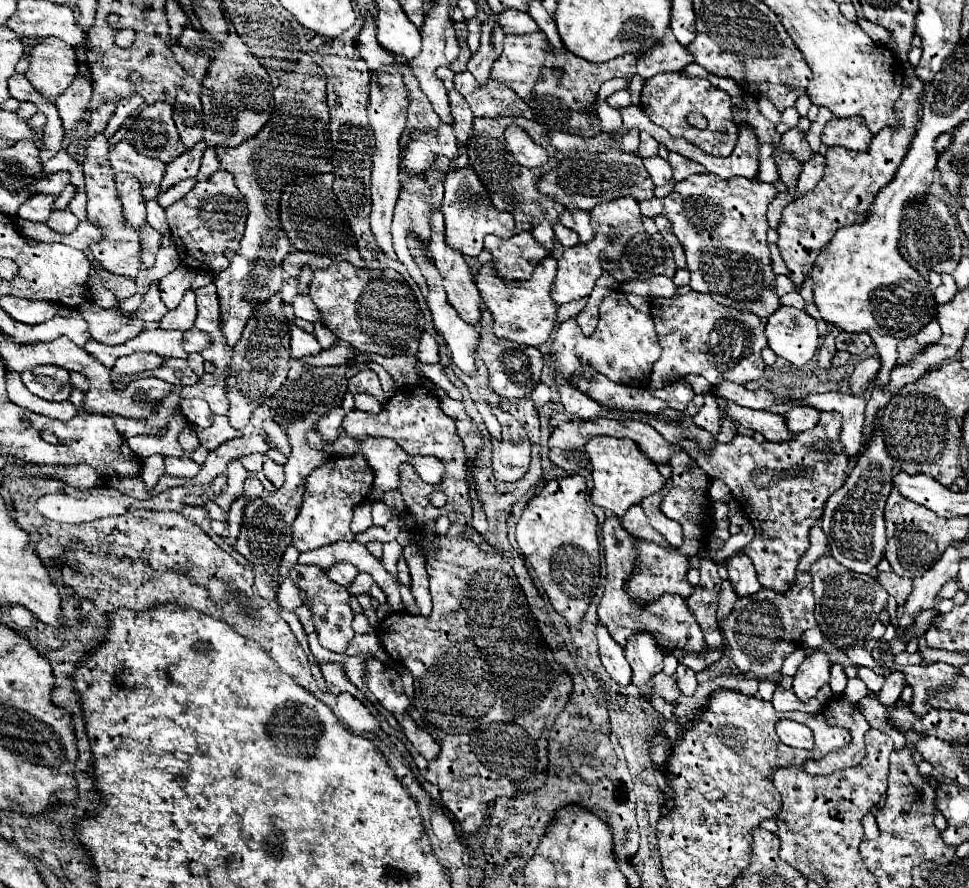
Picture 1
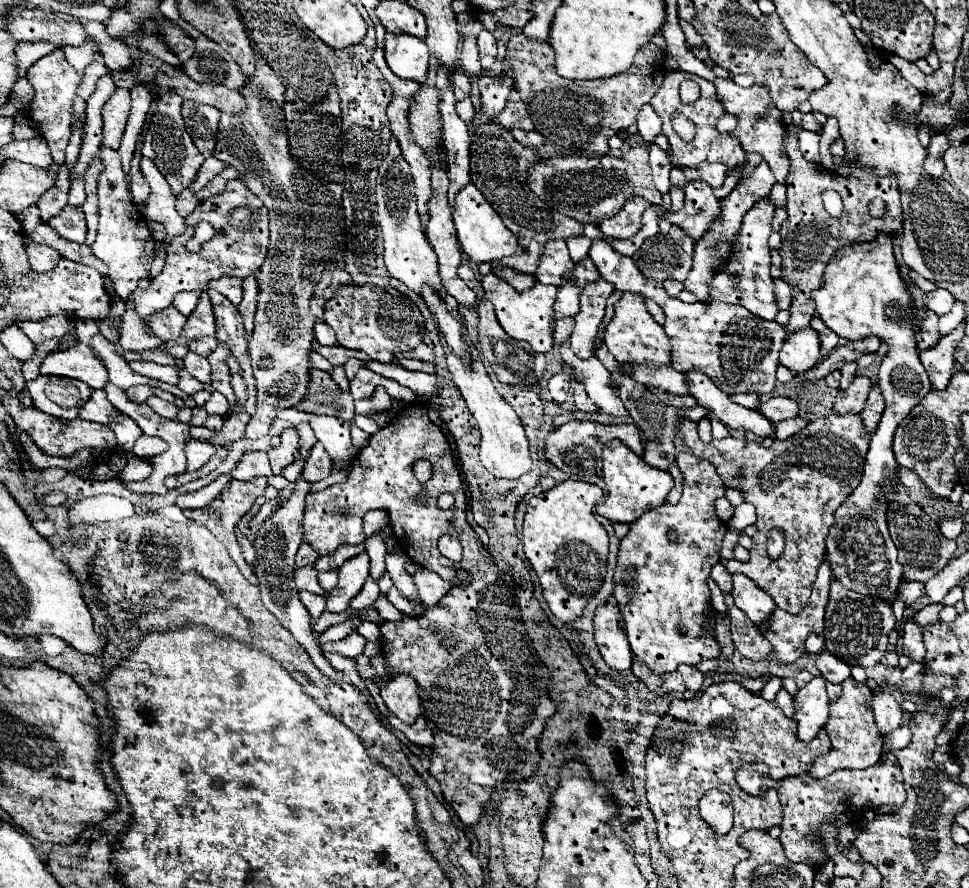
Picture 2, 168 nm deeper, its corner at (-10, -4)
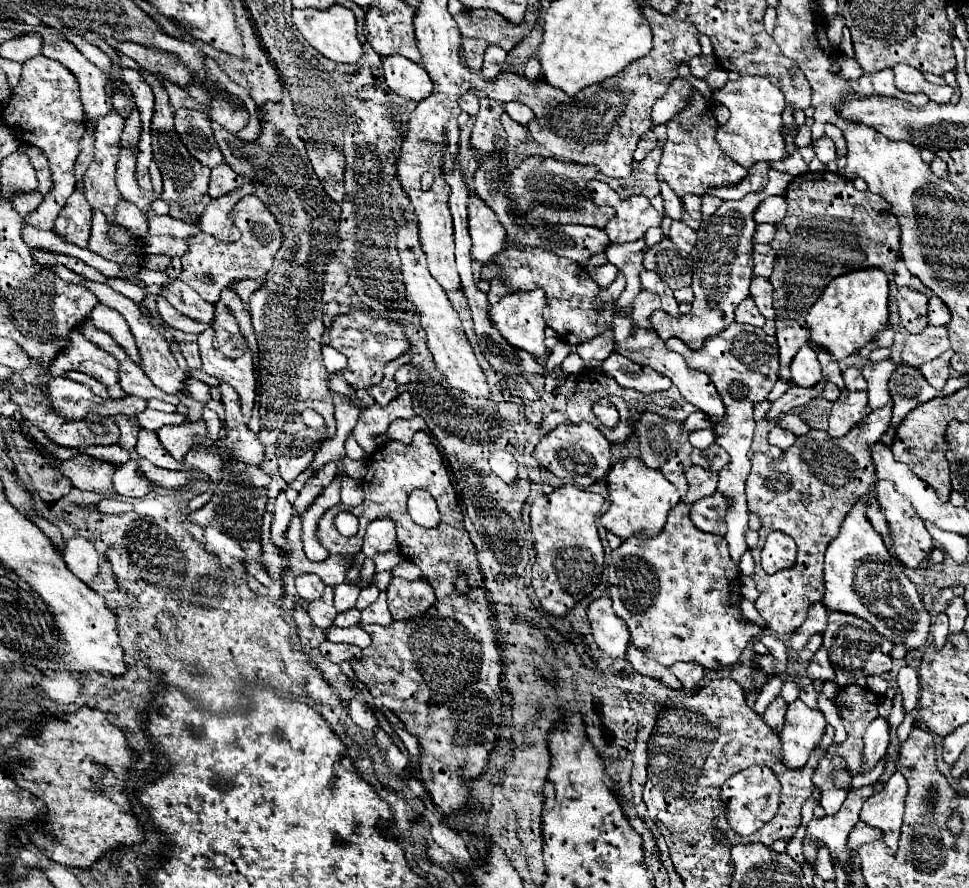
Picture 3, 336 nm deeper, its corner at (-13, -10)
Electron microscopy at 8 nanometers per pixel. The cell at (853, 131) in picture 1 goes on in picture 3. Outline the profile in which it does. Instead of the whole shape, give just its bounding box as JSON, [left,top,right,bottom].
[814,136,836,164]

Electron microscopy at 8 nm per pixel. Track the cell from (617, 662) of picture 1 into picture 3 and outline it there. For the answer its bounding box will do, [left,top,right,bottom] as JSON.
[588,594,630,658]

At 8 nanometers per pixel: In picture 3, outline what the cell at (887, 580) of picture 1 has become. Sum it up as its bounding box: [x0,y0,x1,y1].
[898,664,918,712]

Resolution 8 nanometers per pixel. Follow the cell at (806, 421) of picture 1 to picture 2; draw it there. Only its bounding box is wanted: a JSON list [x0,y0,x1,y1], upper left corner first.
[775,416,807,440]

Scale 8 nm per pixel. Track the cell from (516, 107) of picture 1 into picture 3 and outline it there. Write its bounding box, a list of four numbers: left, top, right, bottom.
[505,102,532,127]

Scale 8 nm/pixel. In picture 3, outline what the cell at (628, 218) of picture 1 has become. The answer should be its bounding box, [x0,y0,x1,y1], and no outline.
[604,196,662,242]

